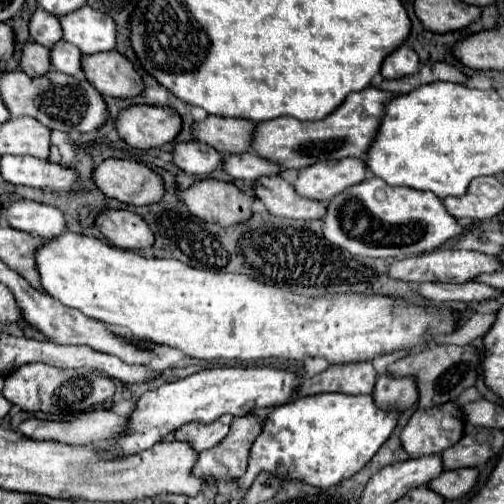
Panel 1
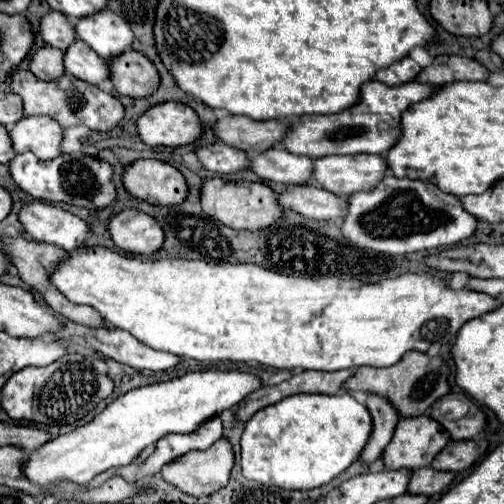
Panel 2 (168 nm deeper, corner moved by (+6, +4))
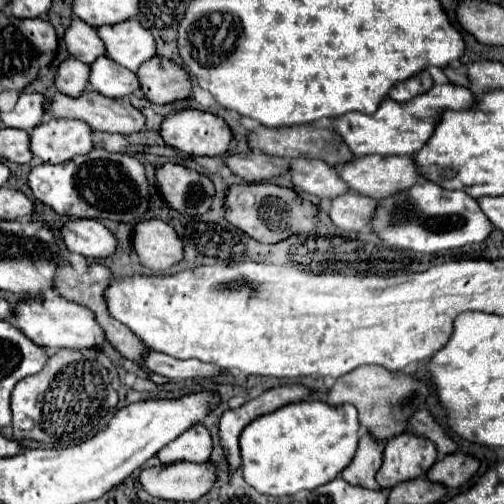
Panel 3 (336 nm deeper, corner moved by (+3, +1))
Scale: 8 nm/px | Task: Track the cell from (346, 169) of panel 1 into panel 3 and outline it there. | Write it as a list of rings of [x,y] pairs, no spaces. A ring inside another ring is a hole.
[[[361,156],[351,160],[351,164],[339,164],[337,172],[339,172],[339,178],[345,184],[349,184],[349,190],[361,196],[369,196],[373,200],[383,200],[399,190],[411,188],[421,180],[411,156]]]

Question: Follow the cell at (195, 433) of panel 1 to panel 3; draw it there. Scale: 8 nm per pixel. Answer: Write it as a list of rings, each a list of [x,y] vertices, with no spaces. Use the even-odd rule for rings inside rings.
[[[195,426],[181,434],[171,444],[163,446],[159,450],[161,464],[173,464],[173,462],[207,462],[213,450],[211,432],[205,426]]]

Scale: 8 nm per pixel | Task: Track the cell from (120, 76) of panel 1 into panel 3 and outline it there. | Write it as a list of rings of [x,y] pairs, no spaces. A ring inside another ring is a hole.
[[[155,56],[137,72],[139,90],[145,100],[167,104],[191,96],[191,78],[171,60]]]

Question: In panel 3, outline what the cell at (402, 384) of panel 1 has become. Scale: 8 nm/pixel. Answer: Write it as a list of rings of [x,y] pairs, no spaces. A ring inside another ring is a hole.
[[[367,432],[367,436],[361,436],[355,458],[351,460],[351,464],[341,474],[343,480],[347,480],[349,484],[359,484],[363,488],[377,490],[379,484],[375,480],[375,474],[377,474],[381,460],[383,460],[381,458],[383,448],[385,448],[385,442],[379,444],[379,440],[371,440],[369,432]]]

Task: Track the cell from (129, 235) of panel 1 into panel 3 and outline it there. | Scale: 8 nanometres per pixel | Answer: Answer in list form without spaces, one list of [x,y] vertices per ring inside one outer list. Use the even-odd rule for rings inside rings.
[[[141,220],[131,228],[131,250],[153,272],[165,272],[183,258],[177,232],[163,220]]]

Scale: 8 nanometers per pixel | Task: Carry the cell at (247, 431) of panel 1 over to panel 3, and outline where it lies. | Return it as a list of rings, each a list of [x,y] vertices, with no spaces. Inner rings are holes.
[[[175,462],[163,466],[159,474],[155,474],[155,466],[145,468],[139,480],[151,496],[175,502],[193,502],[211,490],[211,484],[217,480],[217,466],[211,462]]]

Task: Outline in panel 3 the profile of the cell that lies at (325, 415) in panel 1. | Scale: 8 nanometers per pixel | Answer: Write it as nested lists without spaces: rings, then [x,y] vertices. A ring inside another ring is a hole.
[[[321,400],[287,404],[271,414],[253,420],[241,434],[241,470],[247,484],[271,496],[293,496],[299,490],[313,490],[337,478],[355,456],[359,442],[359,416],[351,404],[331,408]]]

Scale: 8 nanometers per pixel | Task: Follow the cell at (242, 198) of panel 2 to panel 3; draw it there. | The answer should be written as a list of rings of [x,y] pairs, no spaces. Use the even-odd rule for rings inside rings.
[[[271,182],[261,184],[237,184],[229,186],[225,192],[225,220],[235,224],[257,242],[277,244],[299,232],[311,232],[317,224],[317,206],[297,196],[295,190],[283,188]]]

